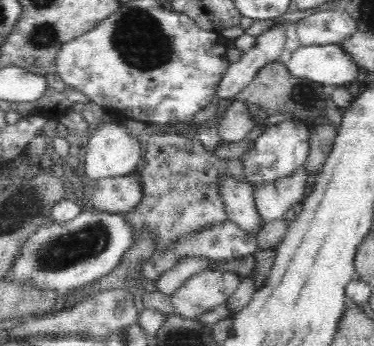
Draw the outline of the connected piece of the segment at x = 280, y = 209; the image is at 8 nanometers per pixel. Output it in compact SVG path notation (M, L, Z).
M302 165L291 176L255 186L253 194L256 210L262 216L262 220L283 219L290 206L305 198L306 179L308 173Z

